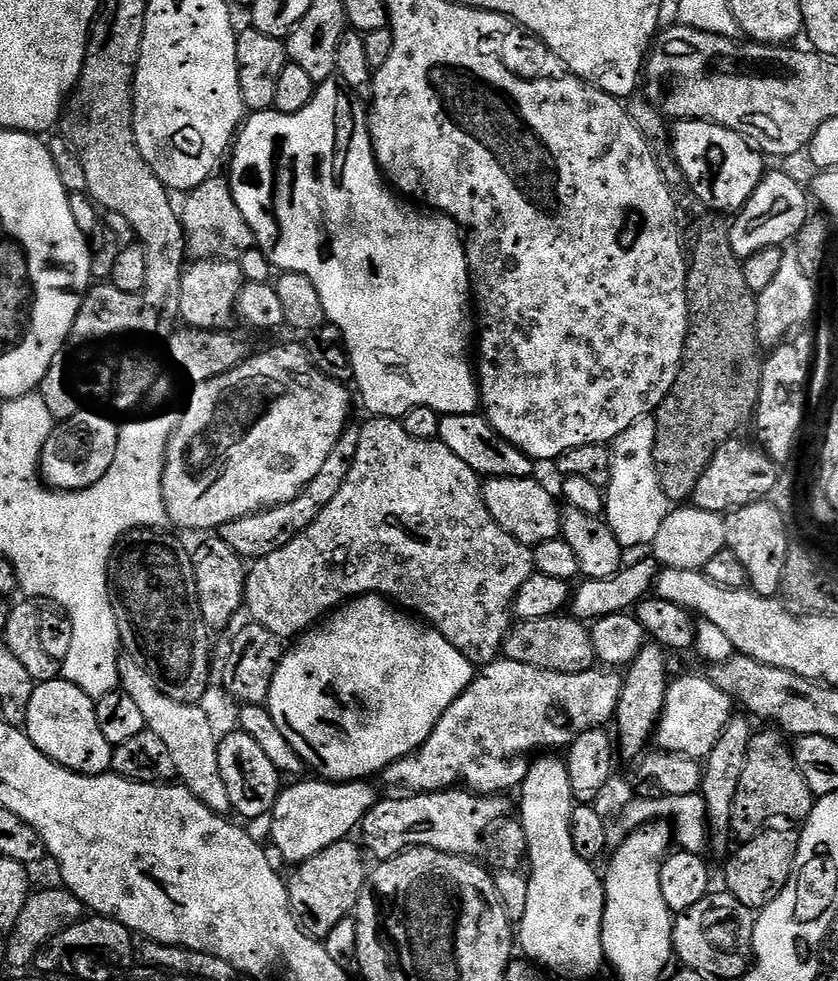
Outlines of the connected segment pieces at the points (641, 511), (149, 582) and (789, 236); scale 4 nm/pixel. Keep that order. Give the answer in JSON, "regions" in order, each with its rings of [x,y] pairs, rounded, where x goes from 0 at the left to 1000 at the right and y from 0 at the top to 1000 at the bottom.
{"regions":[[[[767,424],[728,454],[730,488],[723,494],[723,529],[746,561],[777,556],[800,521],[800,511],[783,478],[782,451],[783,429],[778,424]]],[[[163,540],[152,542],[146,547],[143,554],[138,556],[138,560],[134,562],[132,569],[129,571],[129,610],[134,614],[136,630],[141,634],[147,664],[156,668],[166,679],[173,681],[174,687],[183,692],[183,698],[193,707],[208,713],[209,716],[237,719],[242,715],[242,709],[248,705],[248,647],[251,647],[251,641],[243,635],[239,619],[236,618],[234,590],[232,589],[232,577],[229,576],[228,566],[223,562],[220,564],[208,551],[199,550],[198,547],[191,545],[196,544],[186,540]]],[[[913,174],[912,179],[907,182],[905,194],[900,194],[900,198],[890,206],[890,210],[877,217],[875,228],[869,232],[869,242],[871,243],[871,251],[876,255],[876,259],[881,262],[894,261],[895,259],[905,259],[905,255],[914,255],[915,253],[930,253],[949,246],[955,240],[957,230],[965,227],[964,220],[964,204],[967,208],[967,200],[959,192],[944,179],[940,175],[921,175]]]]}

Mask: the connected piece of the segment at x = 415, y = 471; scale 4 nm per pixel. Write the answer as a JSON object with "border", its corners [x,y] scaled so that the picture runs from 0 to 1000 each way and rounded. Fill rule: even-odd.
{"border":[[[451,424],[440,429],[439,433],[430,436],[427,455],[415,490],[411,492],[408,499],[403,499],[403,504],[399,504],[399,512],[394,512],[394,516],[389,516],[384,520],[384,524],[379,524],[379,528],[375,528],[372,535],[360,544],[356,544],[356,548],[351,548],[337,561],[327,561],[327,565],[304,572],[295,580],[291,593],[294,624],[301,627],[297,629],[304,635],[322,642],[322,646],[335,650],[345,650],[344,648],[353,650],[369,643],[378,633],[390,629],[407,616],[422,612],[426,608],[440,606],[457,608],[467,612],[469,616],[495,626],[502,633],[523,641],[527,650],[532,650],[532,654],[537,654],[537,659],[542,659],[542,663],[553,667],[564,679],[586,677],[600,666],[601,654],[613,639],[612,616],[616,607],[623,600],[623,595],[640,583],[640,574],[635,571],[635,559],[618,552],[609,544],[604,544],[604,540],[599,540],[599,536],[594,536],[594,532],[589,532],[578,511],[575,486],[566,479],[561,479],[561,475],[556,475],[556,471],[551,471],[551,467],[547,467],[547,463],[541,463],[525,448],[489,446],[489,442],[484,442],[481,431],[473,426]]]}

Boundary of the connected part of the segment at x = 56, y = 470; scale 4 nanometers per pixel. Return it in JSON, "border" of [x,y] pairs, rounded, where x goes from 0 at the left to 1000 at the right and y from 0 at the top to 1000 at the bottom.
{"border":[[[97,418],[63,435],[48,464],[48,483],[56,496],[73,502],[97,502],[118,493],[126,479],[131,479],[141,459],[143,438],[140,429],[119,422],[115,418]]]}

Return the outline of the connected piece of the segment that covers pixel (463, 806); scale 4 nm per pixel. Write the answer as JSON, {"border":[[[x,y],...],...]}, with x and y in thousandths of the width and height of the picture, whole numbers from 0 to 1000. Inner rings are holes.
{"border":[[[549,801],[531,803],[529,807],[482,809],[479,812],[479,815],[450,814],[428,842],[428,851],[434,851],[433,863],[444,867],[450,878],[463,877],[486,864],[517,864],[543,873],[567,874],[567,869],[576,860],[579,863],[585,845],[613,824],[605,810],[574,811]]]}

